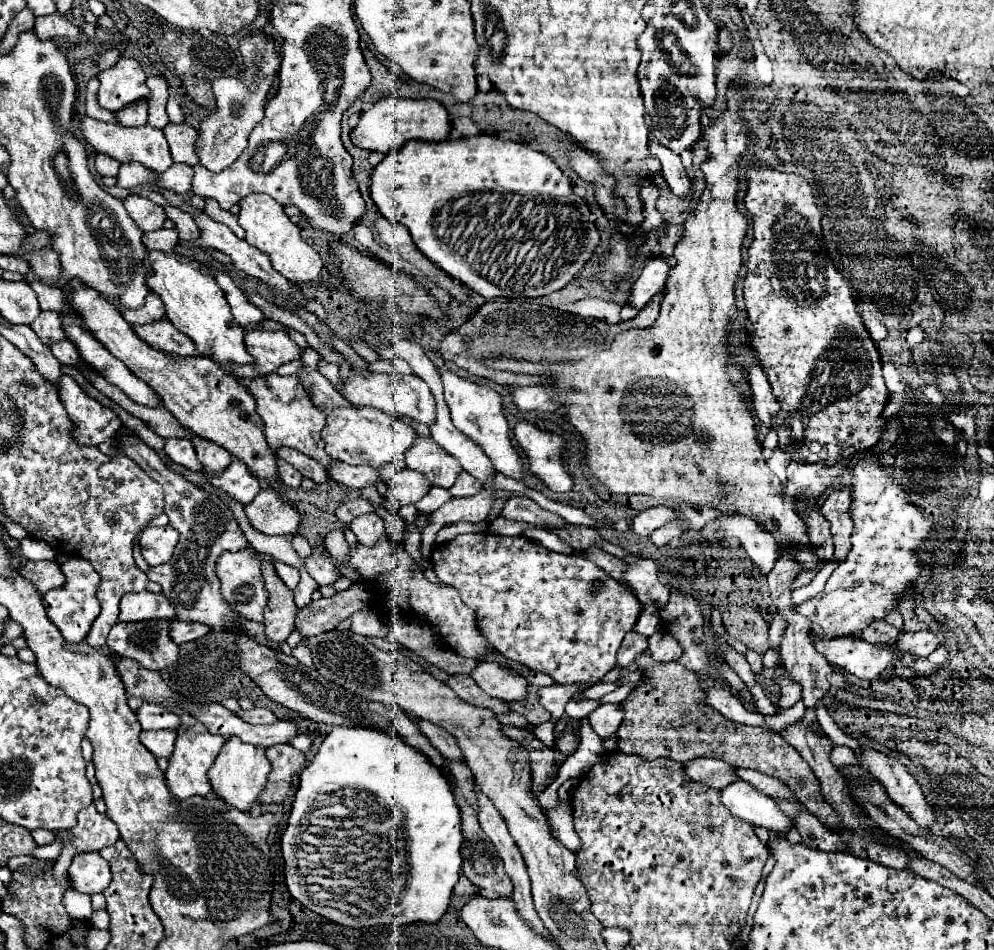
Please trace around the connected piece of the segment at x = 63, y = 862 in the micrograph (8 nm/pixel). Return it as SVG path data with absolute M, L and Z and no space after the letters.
M89 805L77 813L77 825L69 829L69 837L63 841L61 855L55 861L55 875L67 875L67 865L75 853L99 851L115 845L119 839L117 825L107 817L99 815L95 805Z

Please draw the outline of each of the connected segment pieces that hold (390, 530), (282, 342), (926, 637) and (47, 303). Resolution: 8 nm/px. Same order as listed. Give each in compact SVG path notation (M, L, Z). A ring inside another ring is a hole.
M375 507L375 513L383 517L388 537L396 543L401 542L404 536L405 523L400 515L392 515L383 507Z
M249 331L245 335L245 347L255 357L255 365L235 369L235 375L241 379L267 375L279 365L301 359L303 355L303 347L299 347L285 331Z
M911 631L903 633L899 639L899 645L903 645L903 649L911 649L911 653L919 653L921 657L931 655L931 651L935 651L943 643L943 637L933 631Z
M35 280L30 285L35 291L41 310L61 311L64 307L64 294L58 288Z

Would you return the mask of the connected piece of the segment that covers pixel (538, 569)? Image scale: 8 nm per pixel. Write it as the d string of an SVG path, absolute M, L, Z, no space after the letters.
M489 531L487 535L457 535L453 541L435 547L431 561L435 575L443 583L453 585L465 605L475 611L479 631L501 655L533 671L549 673L555 683L561 685L597 683L607 671L611 671L625 633L633 629L641 613L641 603L635 593L623 583L611 579L593 561L547 551L543 545L521 535L501 537Z

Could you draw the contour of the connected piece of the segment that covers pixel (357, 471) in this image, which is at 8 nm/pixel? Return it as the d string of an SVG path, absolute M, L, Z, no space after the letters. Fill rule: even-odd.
M335 461L331 465L331 477L335 477L339 483L353 487L353 489L365 489L369 485L379 485L381 477L377 469L371 467L353 467L353 465L343 465L341 461Z

